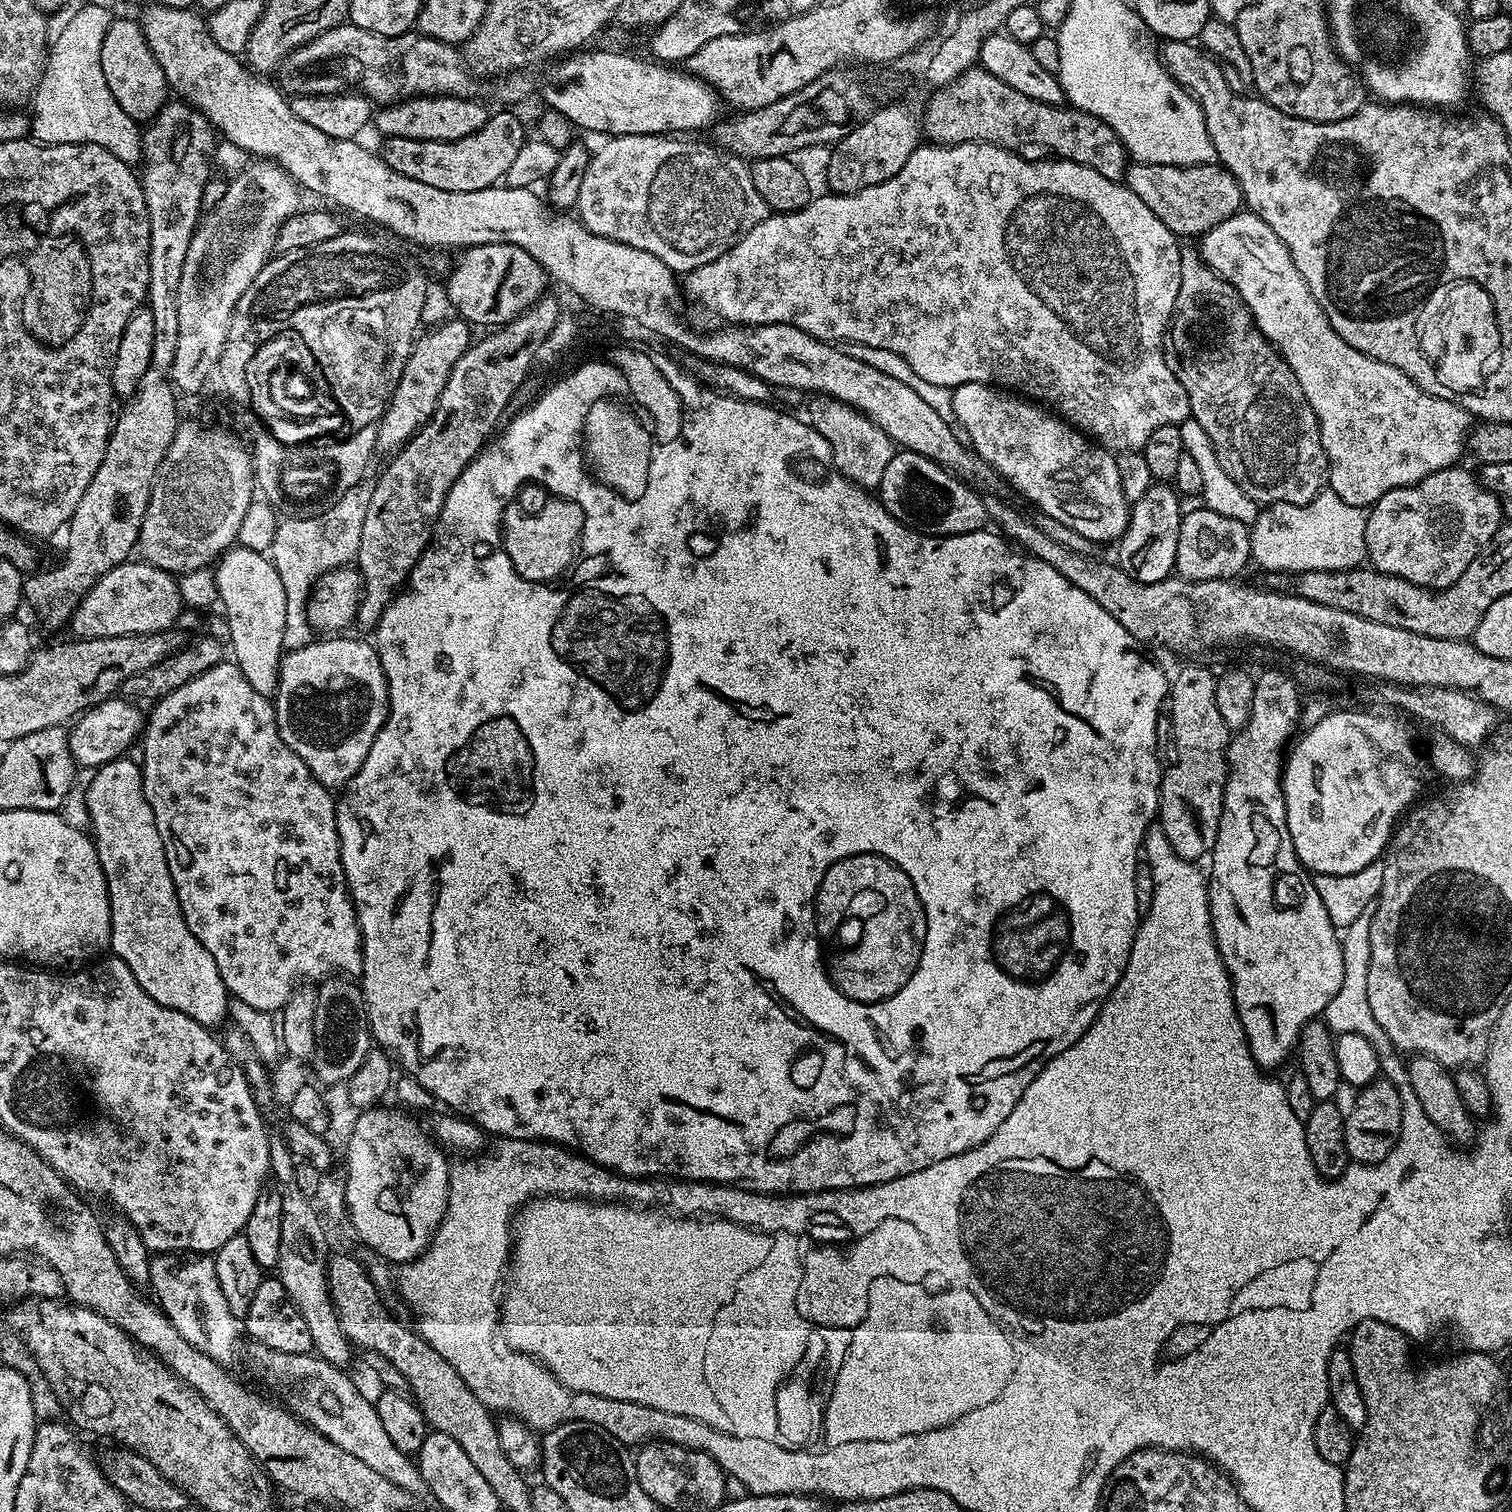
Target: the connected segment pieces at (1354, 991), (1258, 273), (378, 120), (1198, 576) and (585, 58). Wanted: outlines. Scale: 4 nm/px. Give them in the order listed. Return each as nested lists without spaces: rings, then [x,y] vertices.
[[[1372,901],[1369,906],[1350,924],[1352,930],[1344,930],[1341,944],[1343,946],[1343,982],[1339,994],[1331,999],[1324,1008],[1322,1020],[1330,1032],[1335,1035],[1352,1034],[1367,1044],[1374,1046],[1376,1057],[1379,1059],[1380,1073],[1383,1079],[1395,1085],[1401,1100],[1413,1094],[1409,1084],[1409,1072],[1405,1059],[1386,1036],[1382,1026],[1374,1021],[1371,1013],[1370,1002],[1367,997],[1367,979],[1369,977],[1370,962],[1370,922],[1373,921],[1378,902]]]
[[[1241,210],[1223,220],[1198,240],[1198,251],[1205,264],[1230,282],[1250,310],[1257,330],[1276,348],[1290,366],[1306,402],[1314,410],[1320,427],[1324,453],[1328,459],[1328,484],[1342,502],[1367,509],[1376,504],[1382,494],[1395,488],[1417,484],[1422,478],[1443,468],[1451,468],[1460,455],[1465,455],[1473,417],[1460,404],[1426,394],[1402,370],[1386,362],[1378,362],[1350,346],[1330,326],[1330,318],[1318,306],[1318,298],[1310,294],[1306,278],[1294,266],[1288,247],[1262,222],[1255,212]]]
[[[463,95],[454,96],[414,96],[381,107],[374,116],[374,128],[383,134],[405,136],[415,140],[457,140],[474,134],[490,115],[476,100],[464,100]]]
[[[1197,506],[1193,512],[1185,511],[1181,518],[1181,529],[1178,530],[1175,571],[1186,580],[1230,580],[1239,577],[1239,572],[1252,560],[1251,537],[1249,525],[1238,522],[1238,518],[1226,518],[1226,514],[1218,514],[1203,506]]]
[[[580,50],[575,54],[568,54],[563,57],[552,68],[552,73],[548,76],[548,81],[544,84],[544,104],[549,108],[558,110],[558,114],[566,114],[566,118],[570,118],[570,122],[577,129],[583,130],[585,128],[588,132],[605,132],[605,137],[611,138],[614,136],[658,136],[661,134],[696,134],[699,128],[704,128],[713,123],[717,119],[716,104],[718,105],[718,93],[709,86],[705,80],[700,80],[692,75],[687,70],[681,70],[679,67],[669,66],[664,62],[653,62],[651,59],[639,60],[636,56],[627,56],[624,52],[584,52],[588,50]]]

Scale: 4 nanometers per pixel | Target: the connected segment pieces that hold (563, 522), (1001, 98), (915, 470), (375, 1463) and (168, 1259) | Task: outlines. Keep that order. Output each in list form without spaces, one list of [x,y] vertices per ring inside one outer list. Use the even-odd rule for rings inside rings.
[[[560,496],[548,500],[541,510],[532,514],[522,514],[515,503],[508,504],[501,520],[501,540],[515,572],[536,583],[557,581],[572,566],[584,529],[580,504]]]
[[[975,66],[966,70],[954,82],[945,88],[935,89],[932,97],[924,104],[923,131],[933,145],[947,146],[949,144],[993,144],[1005,148],[1023,160],[1073,160],[1082,166],[1090,166],[1090,170],[1098,170],[1102,178],[1123,181],[1124,172],[1128,169],[1130,157],[1124,149],[1124,143],[1094,114],[1083,112],[1081,108],[1071,106],[1057,106],[1034,102],[1034,98],[1026,98],[1014,86],[1006,86],[1002,78],[994,78],[985,68]]]
[[[900,450],[890,458],[890,466],[886,466],[886,470],[882,474],[878,499],[891,516],[898,522],[902,522],[907,528],[913,528],[915,532],[922,532],[926,536],[957,536],[958,534],[979,532],[989,523],[984,496],[976,493],[975,487],[972,489],[967,486],[972,487],[961,477],[949,472],[946,468],[941,468],[930,458],[917,452]]]
[[[255,1342],[249,1343],[246,1356],[264,1376],[272,1380],[293,1380],[300,1384],[304,1380],[304,1392],[293,1398],[290,1408],[304,1423],[309,1424],[316,1432],[321,1432],[334,1446],[342,1446],[346,1454],[354,1454],[354,1458],[362,1458],[370,1470],[378,1470],[382,1478],[390,1478],[394,1486],[406,1490],[413,1498],[429,1495],[426,1482],[420,1473],[419,1463],[409,1453],[398,1450],[394,1442],[390,1442],[386,1430],[378,1418],[378,1410],[371,1399],[367,1400],[356,1389],[356,1384],[347,1376],[347,1371],[335,1368],[327,1360],[315,1354],[282,1354],[282,1350],[270,1350]]]
[[[156,1254],[149,1259],[148,1265],[148,1284],[156,1291],[155,1303],[168,1315],[174,1330],[214,1362],[232,1366],[236,1355],[242,1352],[242,1324],[230,1314],[230,1306],[226,1306],[226,1298],[222,1298],[213,1257],[208,1254]]]

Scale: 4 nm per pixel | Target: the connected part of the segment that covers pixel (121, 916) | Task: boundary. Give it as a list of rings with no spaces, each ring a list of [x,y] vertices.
[[[128,759],[111,760],[95,769],[92,781],[84,788],[90,835],[110,898],[110,948],[116,951],[115,959],[130,966],[138,986],[154,1002],[178,1010],[212,1030],[215,1024],[225,1023],[224,1015],[230,1005],[228,987],[222,982],[222,974],[218,974],[214,958],[210,958],[210,950],[186,926],[154,810],[150,810],[144,793],[144,773],[137,761],[135,764]]]

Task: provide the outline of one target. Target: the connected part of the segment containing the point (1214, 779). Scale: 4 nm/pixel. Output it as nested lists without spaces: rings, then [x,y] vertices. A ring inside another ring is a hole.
[[[1188,664],[1170,680],[1170,708],[1172,704],[1172,740],[1176,743],[1176,761],[1165,767],[1160,781],[1160,810],[1158,827],[1170,838],[1170,846],[1183,858],[1193,862],[1207,857],[1216,846],[1216,835],[1222,818],[1224,787],[1228,781],[1228,742],[1230,730],[1222,722],[1222,713],[1214,696],[1215,671],[1200,664]]]

